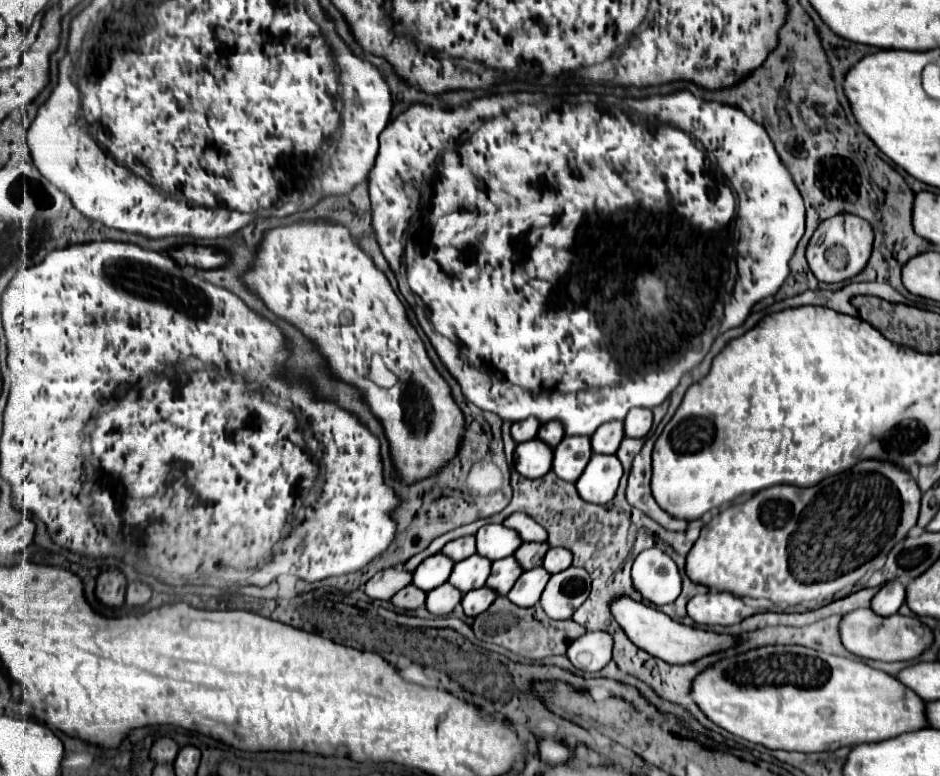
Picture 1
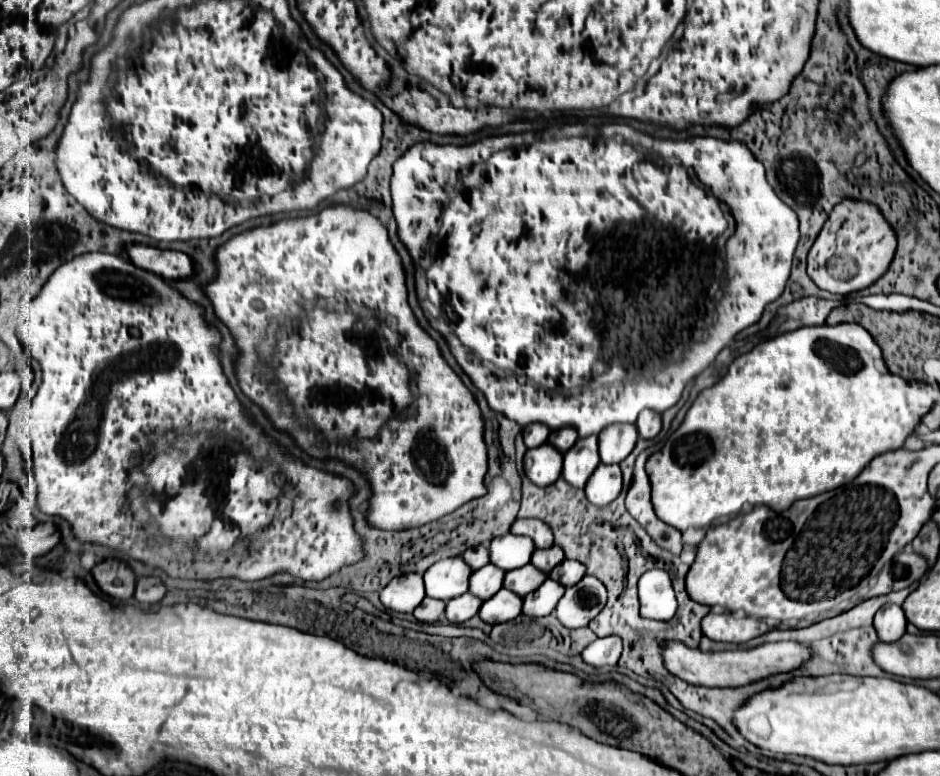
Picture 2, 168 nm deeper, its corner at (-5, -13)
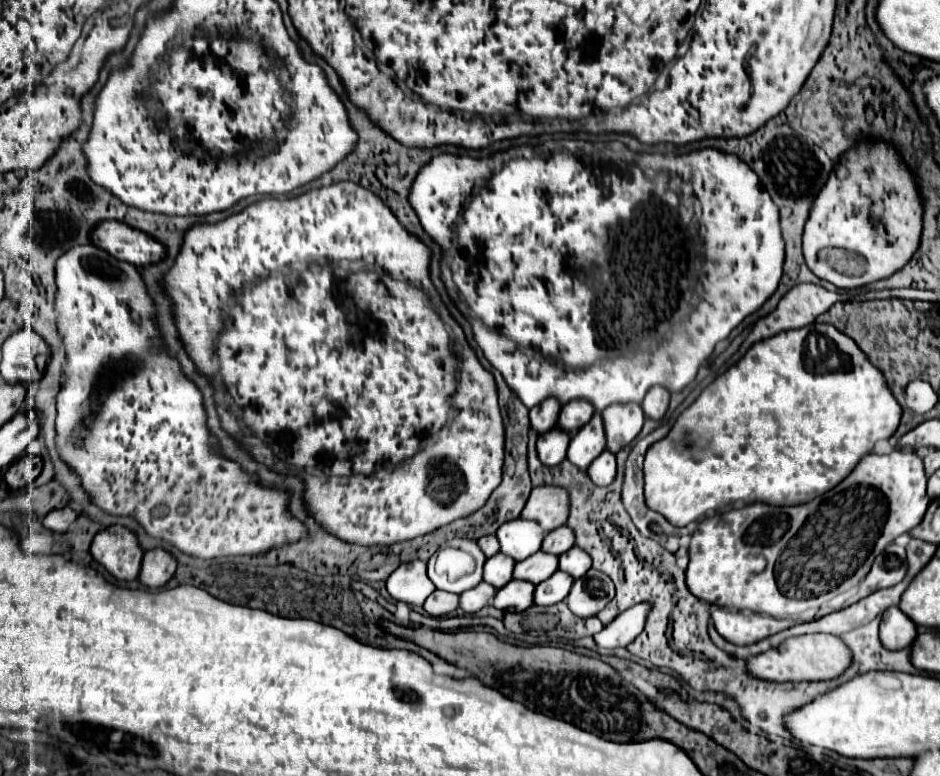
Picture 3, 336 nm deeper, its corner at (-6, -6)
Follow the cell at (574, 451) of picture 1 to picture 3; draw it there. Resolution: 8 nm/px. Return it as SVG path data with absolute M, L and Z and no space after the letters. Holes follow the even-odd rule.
M593 414L591 422L579 430L571 438L569 450L567 450L567 460L571 460L577 468L587 470L589 464L605 450L607 440L605 440L605 430L603 430L603 420L601 414Z

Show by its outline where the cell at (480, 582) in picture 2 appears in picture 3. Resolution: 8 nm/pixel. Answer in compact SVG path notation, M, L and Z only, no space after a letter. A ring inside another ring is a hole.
M499 552L491 558L487 558L483 580L493 584L495 588L501 588L501 586L505 586L507 582L513 580L513 566L515 566L515 560L505 556L503 552Z

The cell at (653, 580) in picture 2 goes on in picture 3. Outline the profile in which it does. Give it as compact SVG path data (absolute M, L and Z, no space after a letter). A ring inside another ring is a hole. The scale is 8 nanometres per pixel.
M637 604L625 612L621 612L611 624L607 624L601 632L597 632L593 638L597 646L601 648L619 648L627 646L631 640L635 640L643 632L643 624L647 618L651 606Z

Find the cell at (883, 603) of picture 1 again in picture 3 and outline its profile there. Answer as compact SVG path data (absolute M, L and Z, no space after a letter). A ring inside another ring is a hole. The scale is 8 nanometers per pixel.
M897 606L883 612L881 620L881 642L887 646L887 650L901 650L909 648L915 640L917 626L911 622Z

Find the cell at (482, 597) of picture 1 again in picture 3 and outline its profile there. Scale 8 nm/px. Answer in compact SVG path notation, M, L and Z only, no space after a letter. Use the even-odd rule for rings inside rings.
M511 580L503 588L497 590L493 606L505 612L523 612L533 604L535 584L523 580Z

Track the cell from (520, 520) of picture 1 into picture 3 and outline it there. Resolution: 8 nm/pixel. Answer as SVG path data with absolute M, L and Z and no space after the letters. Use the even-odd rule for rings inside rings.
M537 486L533 488L521 518L535 520L545 532L551 532L567 522L569 494L559 486Z

